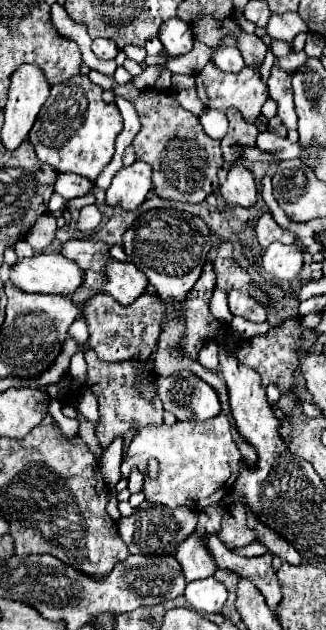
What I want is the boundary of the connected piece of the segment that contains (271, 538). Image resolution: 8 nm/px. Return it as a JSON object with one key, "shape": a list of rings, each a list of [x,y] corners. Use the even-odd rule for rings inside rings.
{"shape":[[[248,511],[248,527],[256,531],[258,541],[276,557],[280,557],[282,561],[290,563],[290,565],[298,565],[302,563],[302,557],[298,555],[298,551],[294,551],[294,547],[290,547],[290,543],[286,543],[284,539],[278,539],[278,535],[274,535],[268,527],[262,527],[262,523],[258,523],[258,519],[254,519],[254,515],[250,515]]]}

